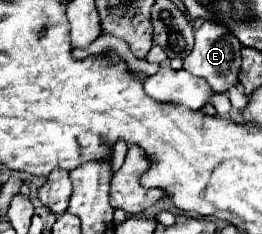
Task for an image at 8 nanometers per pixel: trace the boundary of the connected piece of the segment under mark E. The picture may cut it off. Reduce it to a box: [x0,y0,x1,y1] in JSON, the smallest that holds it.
[183,21,241,93]

